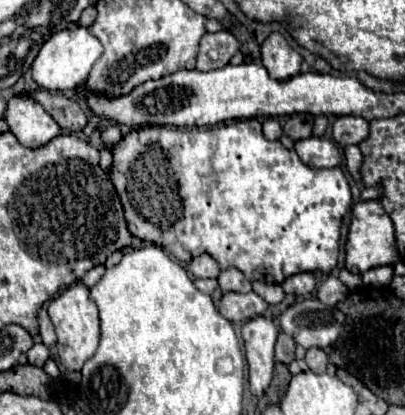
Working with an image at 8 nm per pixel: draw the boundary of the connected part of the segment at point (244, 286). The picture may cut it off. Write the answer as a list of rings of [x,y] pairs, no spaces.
[[[238,268],[222,270],[218,276],[218,284],[222,292],[250,292],[252,290],[250,280],[246,280],[246,276]]]

